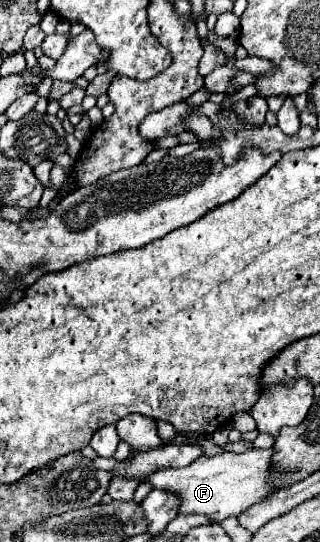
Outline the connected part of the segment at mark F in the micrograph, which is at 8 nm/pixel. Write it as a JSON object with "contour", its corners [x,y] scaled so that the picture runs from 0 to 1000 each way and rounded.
{"contour":[[[797,825],[772,828],[766,836],[697,832],[672,843],[628,843],[584,862],[478,869],[478,876],[453,876],[453,884],[434,884],[434,891],[472,891],[478,902],[553,913],[566,921],[553,950],[634,950],[653,958],[653,965],[691,965],[697,958],[747,950],[859,906],[834,891],[847,869],[847,839],[853,828]]]}

